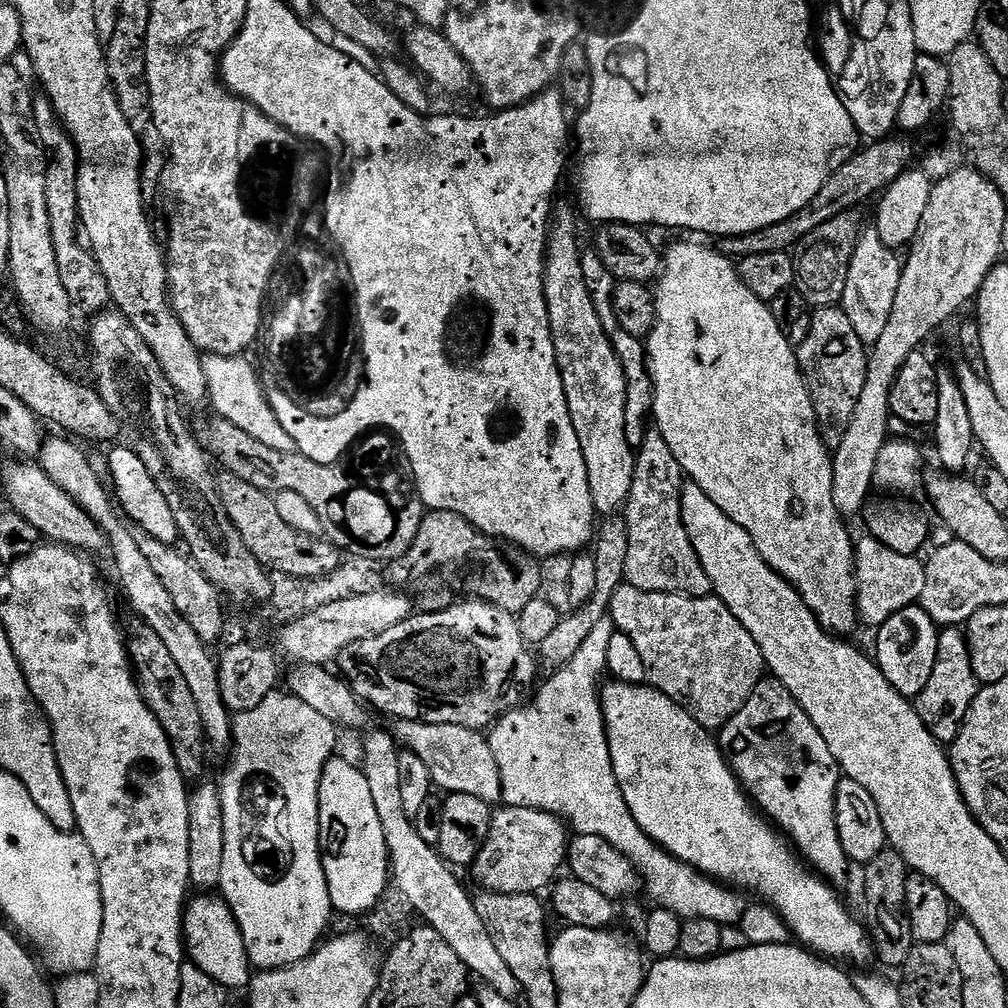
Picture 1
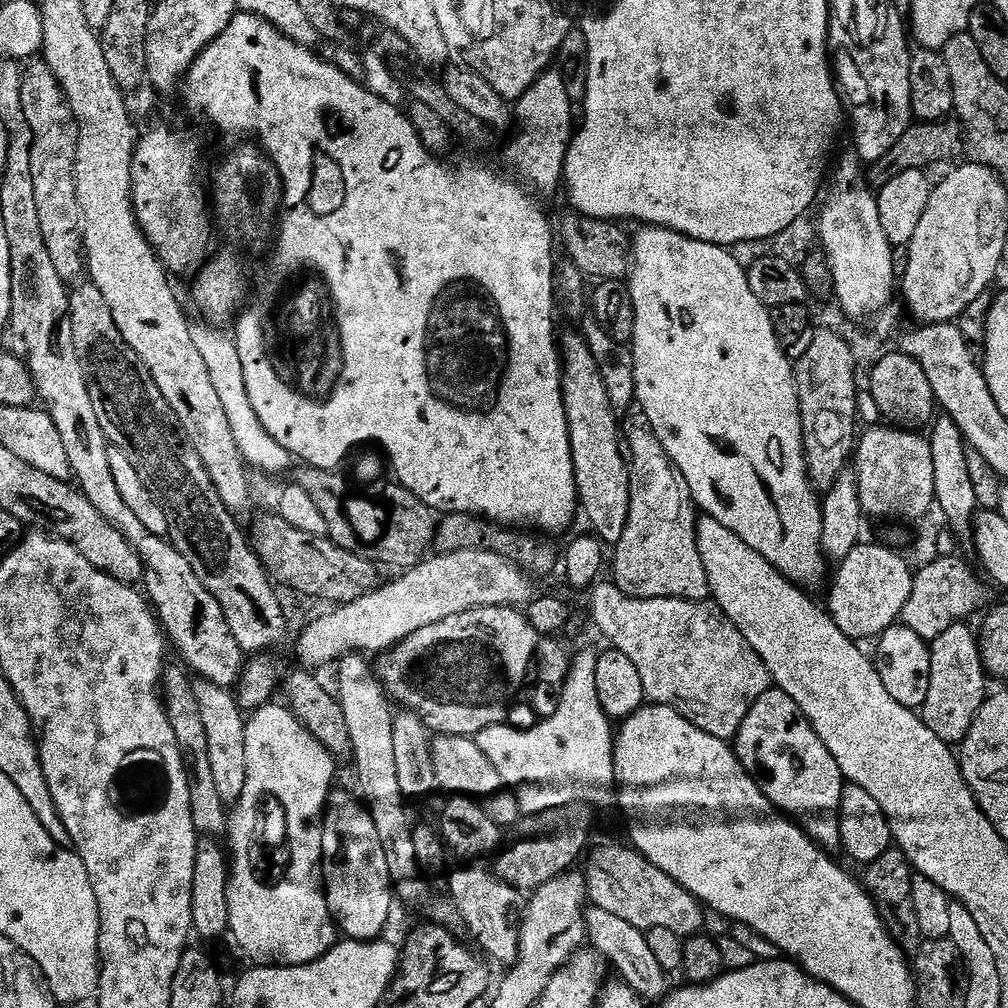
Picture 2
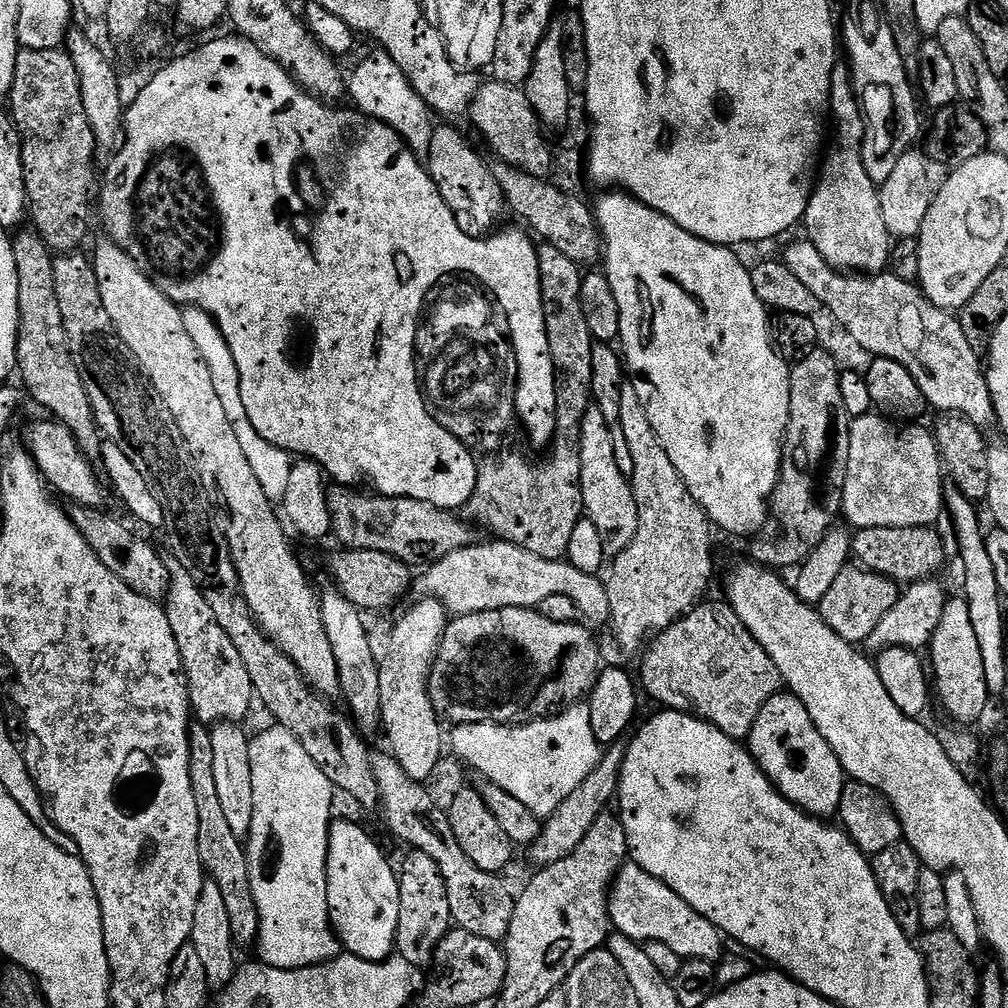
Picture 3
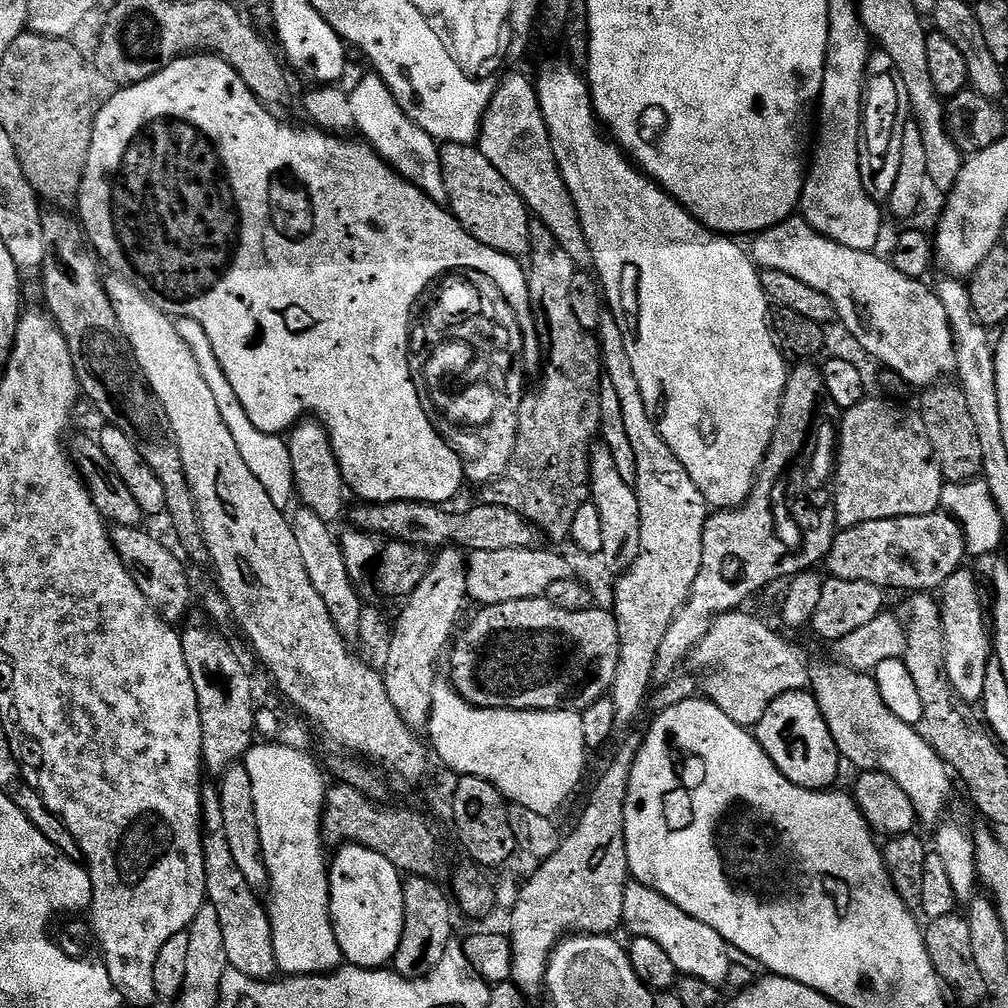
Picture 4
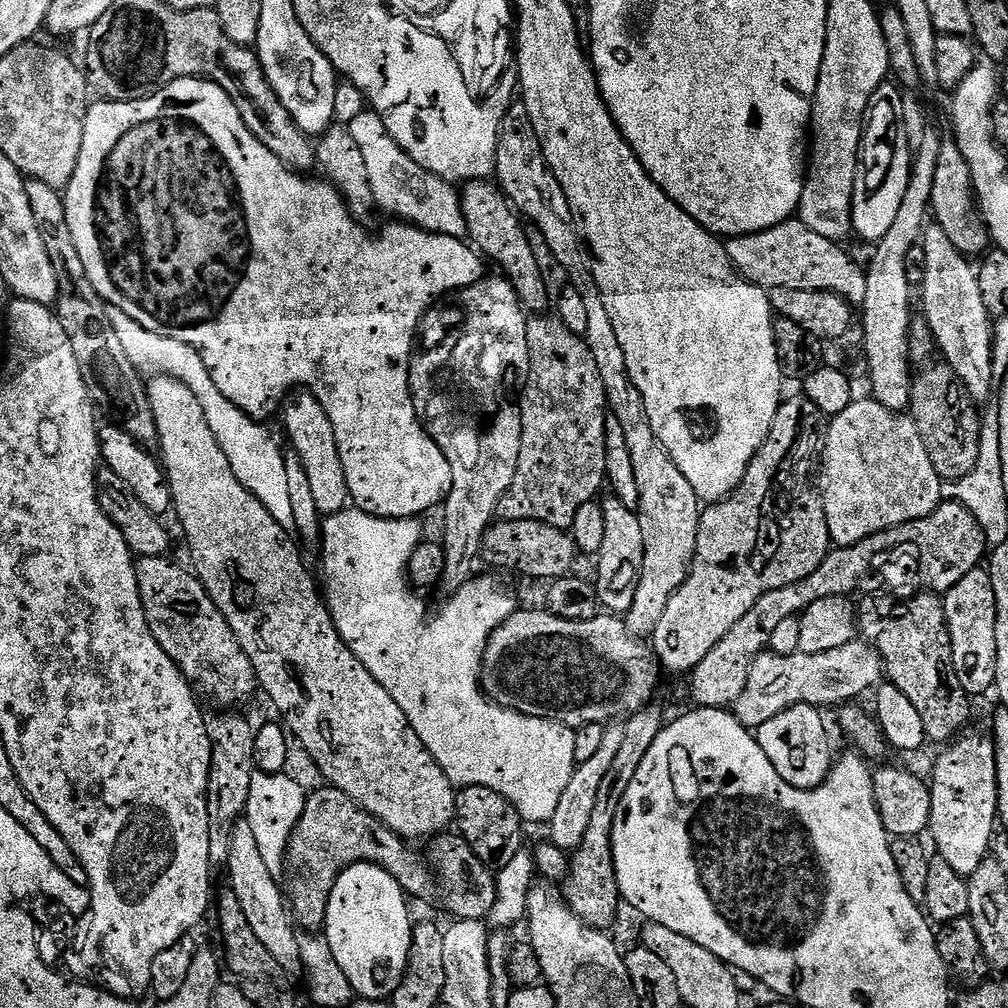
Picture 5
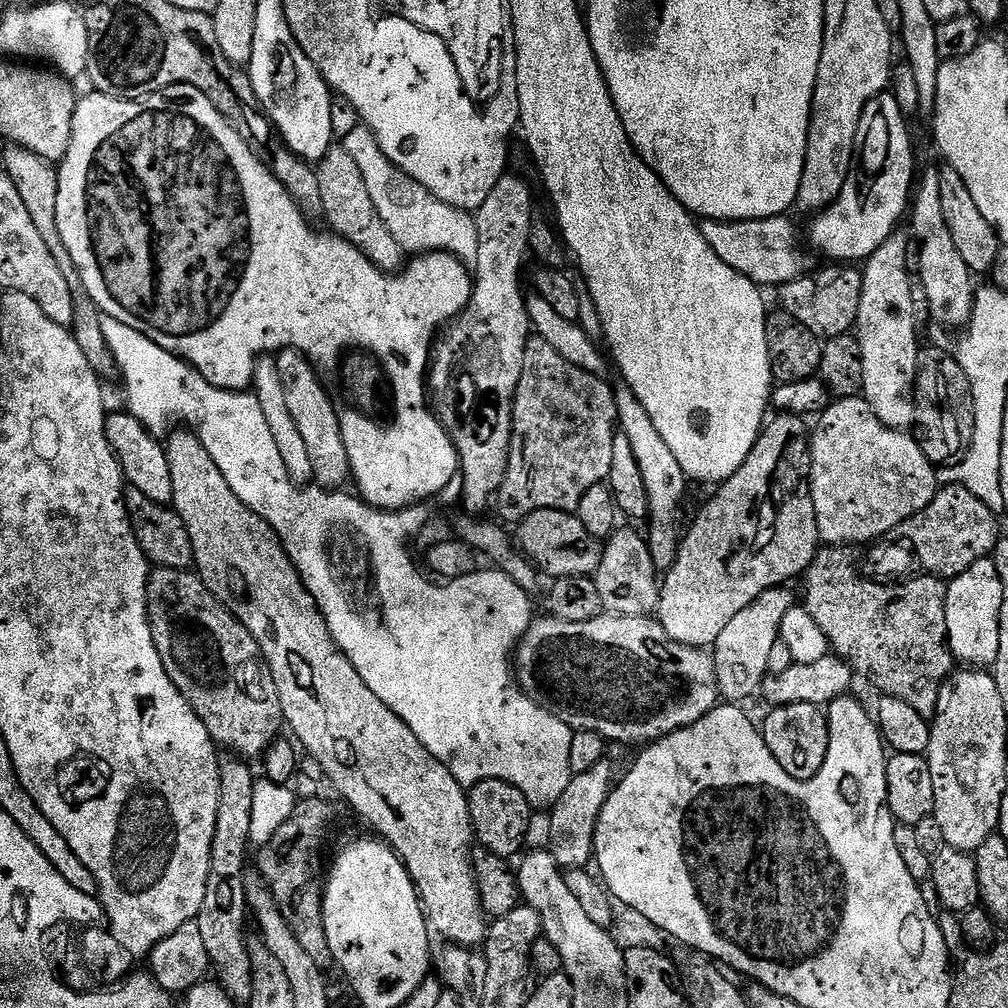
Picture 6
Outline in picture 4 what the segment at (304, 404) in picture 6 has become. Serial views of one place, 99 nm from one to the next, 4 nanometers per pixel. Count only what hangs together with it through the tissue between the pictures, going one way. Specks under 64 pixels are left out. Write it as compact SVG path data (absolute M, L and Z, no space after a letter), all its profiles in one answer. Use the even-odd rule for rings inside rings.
M312 418L305 419L292 429L286 443L292 459L294 492L299 503L303 507L309 508L318 518L334 522L339 518L340 511L344 508L346 485L324 425Z

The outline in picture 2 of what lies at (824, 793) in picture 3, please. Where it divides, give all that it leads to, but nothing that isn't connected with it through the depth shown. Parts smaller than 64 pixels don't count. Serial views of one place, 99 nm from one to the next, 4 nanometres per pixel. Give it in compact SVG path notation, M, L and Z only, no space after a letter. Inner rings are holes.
M773 686L750 706L750 714L746 714L736 735L734 751L773 806L799 821L825 852L832 854L840 848L838 813L846 781L834 754L826 750L790 694Z

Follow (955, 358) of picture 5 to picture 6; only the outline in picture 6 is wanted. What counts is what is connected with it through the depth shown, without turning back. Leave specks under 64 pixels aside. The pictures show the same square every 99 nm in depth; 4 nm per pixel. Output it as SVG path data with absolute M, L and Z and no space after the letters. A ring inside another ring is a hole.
M928 168L924 173L921 171L918 176L918 187L914 192L914 201L910 206L910 220L912 216L911 235L914 237L914 244L920 247L920 276L918 272L918 284L924 287L924 300L928 303L928 312L940 324L948 328L963 329L968 321L972 319L974 302L978 291L978 284L975 284L974 273L968 269L966 262L962 262L962 254L954 247L954 238L950 238L950 226L946 226L946 214L942 214L942 182L940 181L941 169Z

